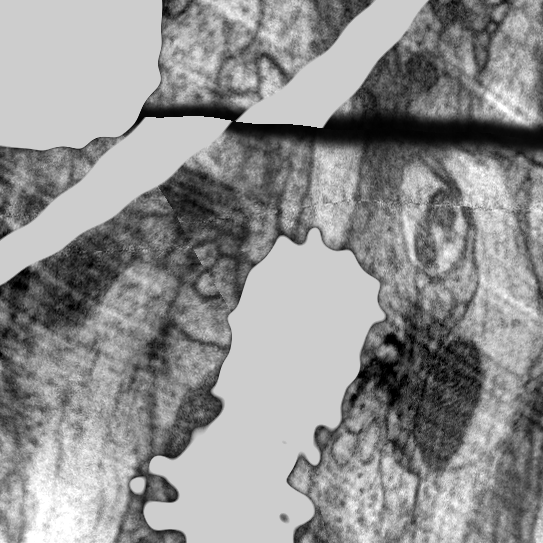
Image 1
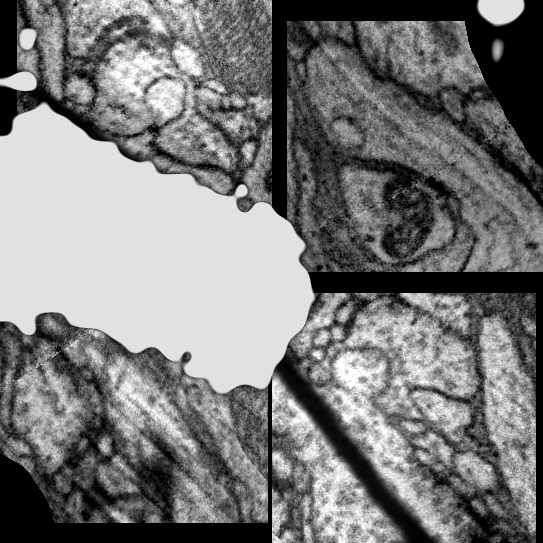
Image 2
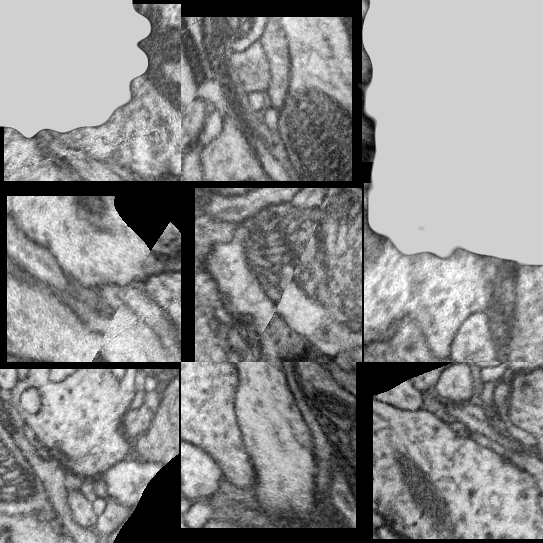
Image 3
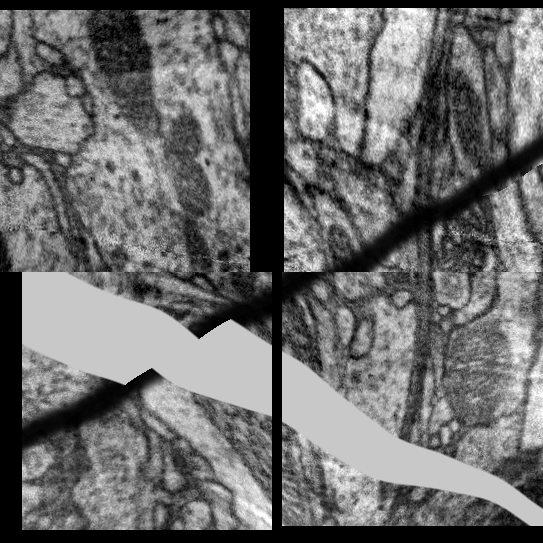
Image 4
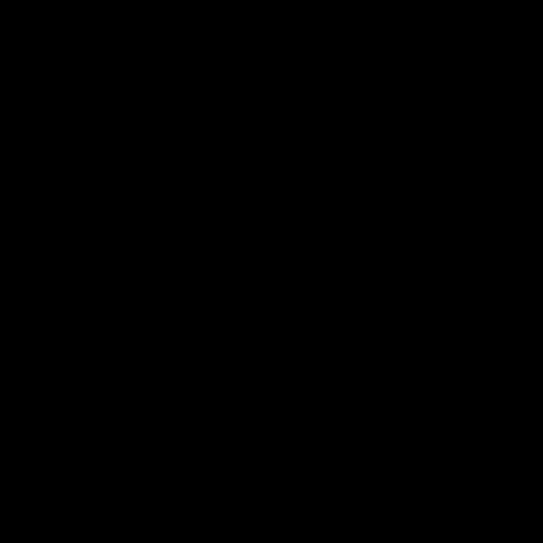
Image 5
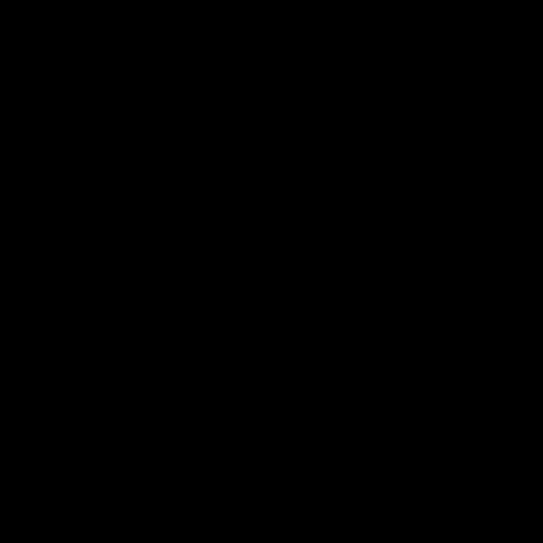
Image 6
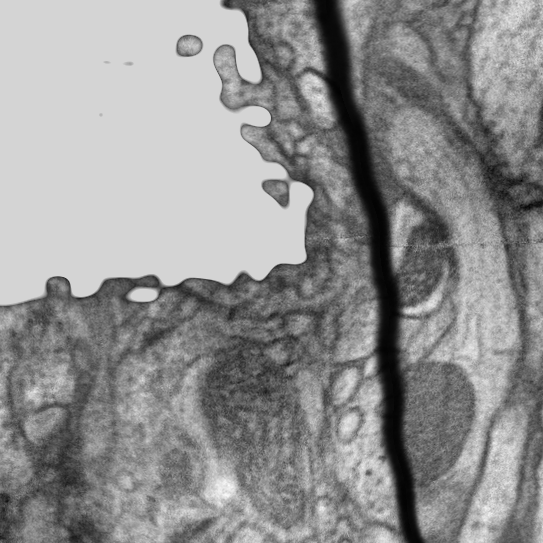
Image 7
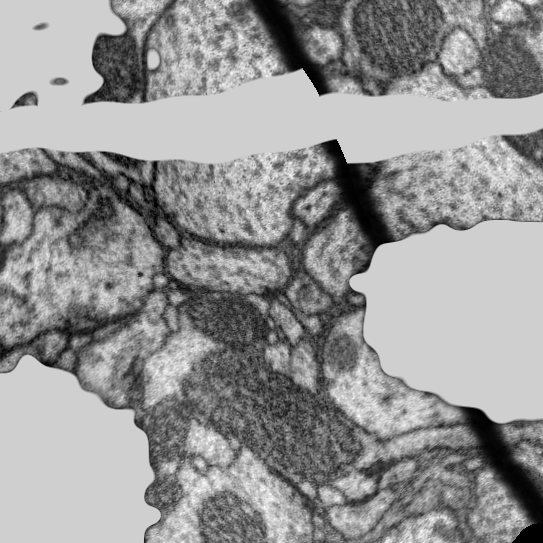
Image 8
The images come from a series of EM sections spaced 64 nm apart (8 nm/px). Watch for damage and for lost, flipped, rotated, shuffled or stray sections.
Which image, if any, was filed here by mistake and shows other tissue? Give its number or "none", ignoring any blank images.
8

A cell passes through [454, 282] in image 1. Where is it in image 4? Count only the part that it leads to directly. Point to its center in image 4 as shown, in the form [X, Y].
[483, 280]

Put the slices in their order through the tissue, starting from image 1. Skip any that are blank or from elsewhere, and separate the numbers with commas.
1, 2, 7, 3, 4

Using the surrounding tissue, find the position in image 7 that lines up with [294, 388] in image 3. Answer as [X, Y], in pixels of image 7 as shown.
[373, 65]

